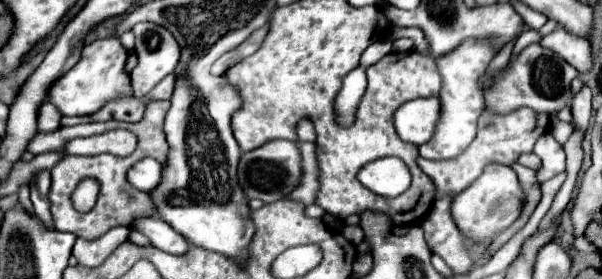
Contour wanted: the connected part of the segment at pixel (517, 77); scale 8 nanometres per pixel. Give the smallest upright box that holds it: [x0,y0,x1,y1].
[484,43,580,115]

